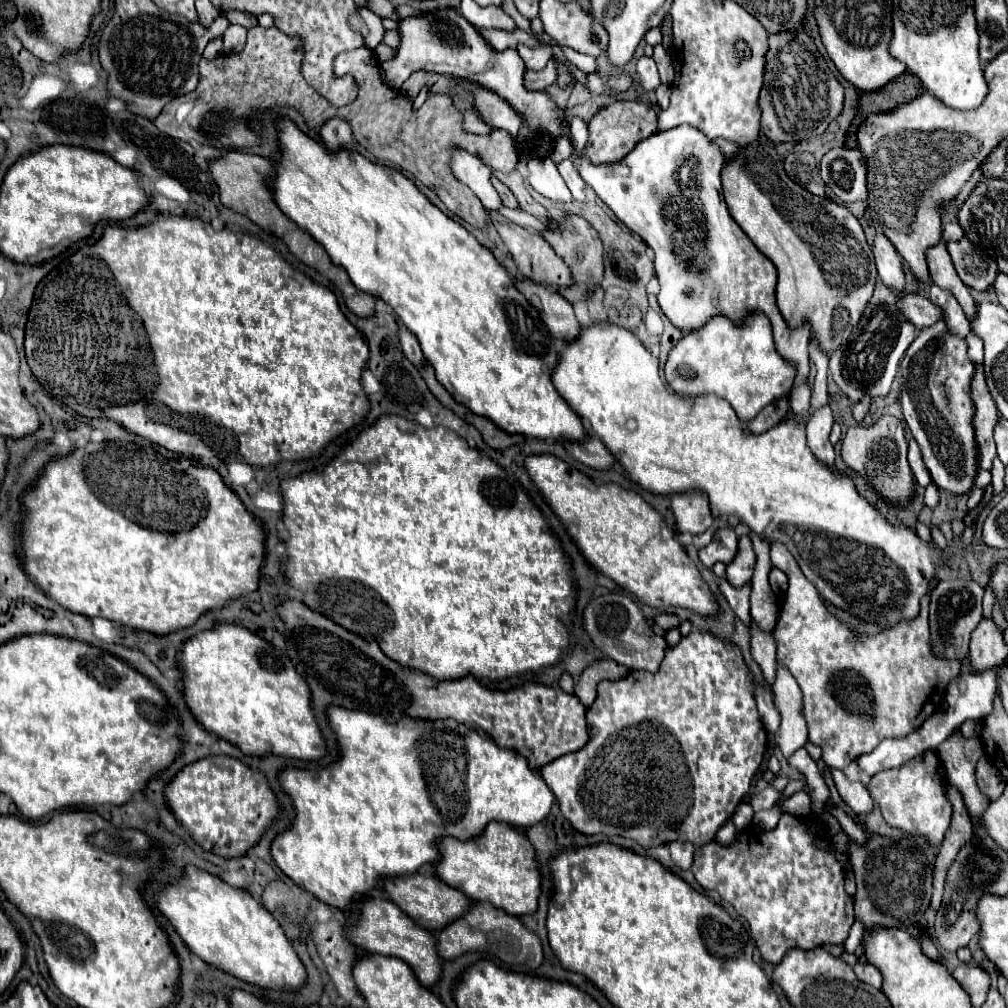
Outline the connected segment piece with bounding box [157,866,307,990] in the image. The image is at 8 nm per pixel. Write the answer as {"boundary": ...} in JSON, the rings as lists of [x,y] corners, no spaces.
{"boundary":[[[187,866],[183,880],[157,896],[157,906],[189,950],[209,966],[267,990],[299,990],[305,984],[305,966],[289,944],[281,924],[249,892],[229,886],[209,872]]]}

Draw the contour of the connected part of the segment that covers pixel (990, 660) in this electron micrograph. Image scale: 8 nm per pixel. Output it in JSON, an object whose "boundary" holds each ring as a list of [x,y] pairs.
{"boundary":[[[983,616],[983,620],[973,630],[969,656],[977,672],[987,670],[987,668],[997,668],[999,664],[1007,660],[1007,646],[1003,640],[1003,630],[991,618]]]}

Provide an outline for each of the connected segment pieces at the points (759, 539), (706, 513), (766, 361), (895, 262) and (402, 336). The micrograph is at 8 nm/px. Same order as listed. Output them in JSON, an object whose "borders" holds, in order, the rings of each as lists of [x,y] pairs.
{"borders":[[[[751,534],[749,538],[753,542],[755,554],[757,554],[757,564],[755,564],[755,574],[751,578],[751,618],[757,622],[757,626],[765,632],[771,632],[777,624],[777,608],[775,608],[775,594],[767,582],[769,570],[773,568],[769,560],[769,542],[765,536]]],[[[689,490],[683,494],[675,494],[671,500],[675,522],[679,526],[679,532],[689,534],[701,534],[713,524],[713,512],[709,508],[707,494],[701,490]]],[[[751,312],[739,324],[723,314],[711,316],[701,328],[677,340],[665,362],[665,378],[675,392],[687,396],[715,394],[725,398],[741,422],[753,420],[767,404],[785,398],[793,388],[795,376],[795,364],[775,350],[771,322],[763,312]]],[[[877,228],[875,240],[873,240],[873,254],[875,264],[879,270],[879,278],[885,284],[891,284],[891,288],[903,290],[905,288],[905,270],[903,270],[903,258],[893,246],[893,242],[883,234],[881,228]]],[[[397,320],[397,332],[399,332],[399,344],[401,344],[401,348],[403,348],[403,354],[405,354],[415,366],[419,366],[425,358],[423,358],[423,354],[421,354],[417,336],[411,334],[411,330],[407,330],[399,320]]]]}

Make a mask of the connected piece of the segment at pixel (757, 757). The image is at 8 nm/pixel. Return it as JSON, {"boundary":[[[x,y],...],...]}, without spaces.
{"boundary":[[[693,630],[689,636],[681,638],[681,642],[677,646],[669,648],[665,652],[665,658],[663,658],[657,672],[653,672],[653,674],[631,672],[629,676],[625,676],[619,682],[603,680],[597,688],[597,698],[595,698],[593,706],[587,710],[587,724],[591,728],[589,744],[577,752],[571,752],[567,756],[559,756],[559,758],[551,760],[549,764],[545,764],[543,768],[539,768],[541,778],[549,784],[551,792],[555,794],[565,820],[569,820],[571,826],[581,834],[599,834],[599,832],[603,832],[603,818],[605,818],[605,832],[603,834],[631,838],[631,840],[639,842],[643,848],[669,844],[671,840],[687,840],[695,846],[703,846],[703,844],[711,842],[715,838],[717,830],[733,816],[737,804],[747,796],[747,792],[751,788],[751,780],[761,766],[765,746],[767,746],[767,734],[761,724],[755,696],[753,696],[753,682],[751,684],[747,684],[747,682],[749,682],[747,680],[747,664],[743,662],[739,646],[731,646],[729,642],[723,642],[715,636],[711,636],[709,632],[701,632],[701,630]]]}

